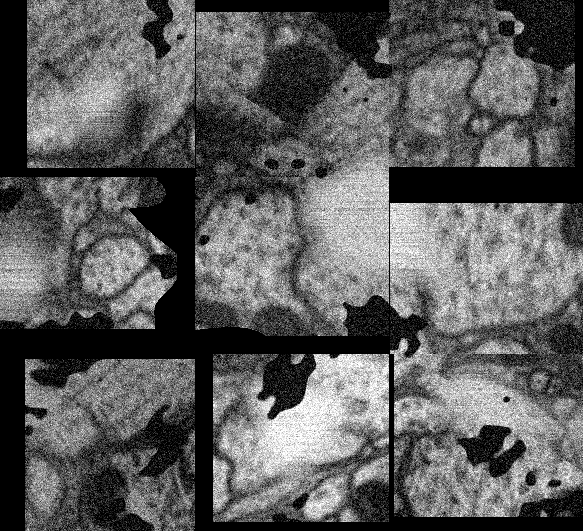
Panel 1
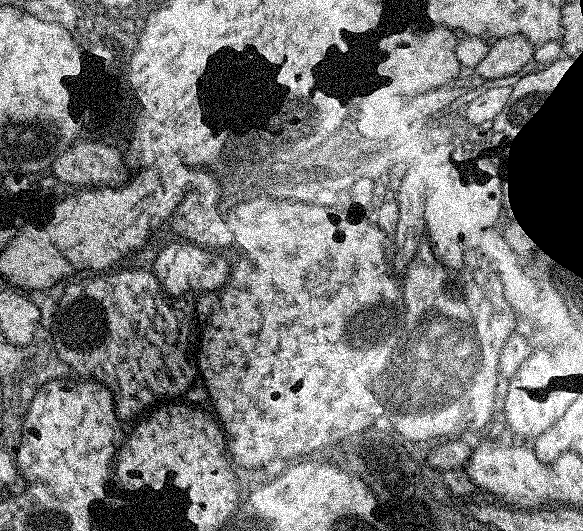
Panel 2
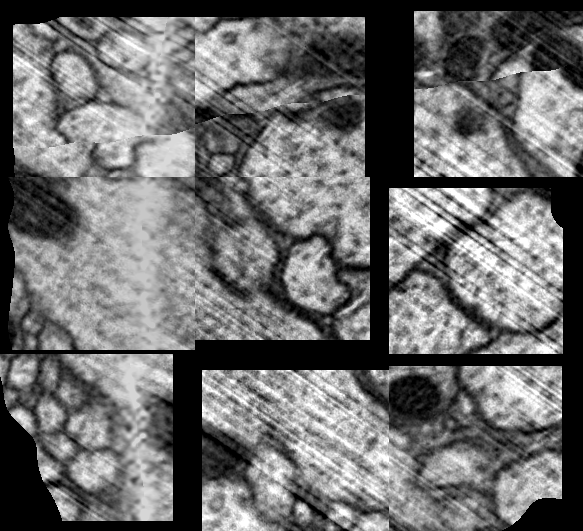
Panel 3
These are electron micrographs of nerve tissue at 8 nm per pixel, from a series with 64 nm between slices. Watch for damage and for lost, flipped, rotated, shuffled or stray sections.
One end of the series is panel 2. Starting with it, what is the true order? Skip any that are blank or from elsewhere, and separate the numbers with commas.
2, 1, 3

